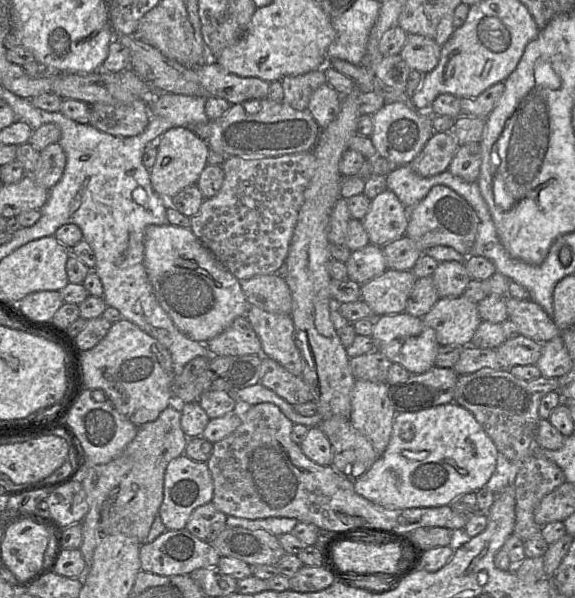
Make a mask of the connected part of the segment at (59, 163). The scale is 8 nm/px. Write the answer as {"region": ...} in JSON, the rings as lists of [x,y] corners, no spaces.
{"region":[[[53,143],[40,151],[40,158],[31,173],[36,183],[50,190],[60,181],[66,166],[66,154],[59,143]]]}

